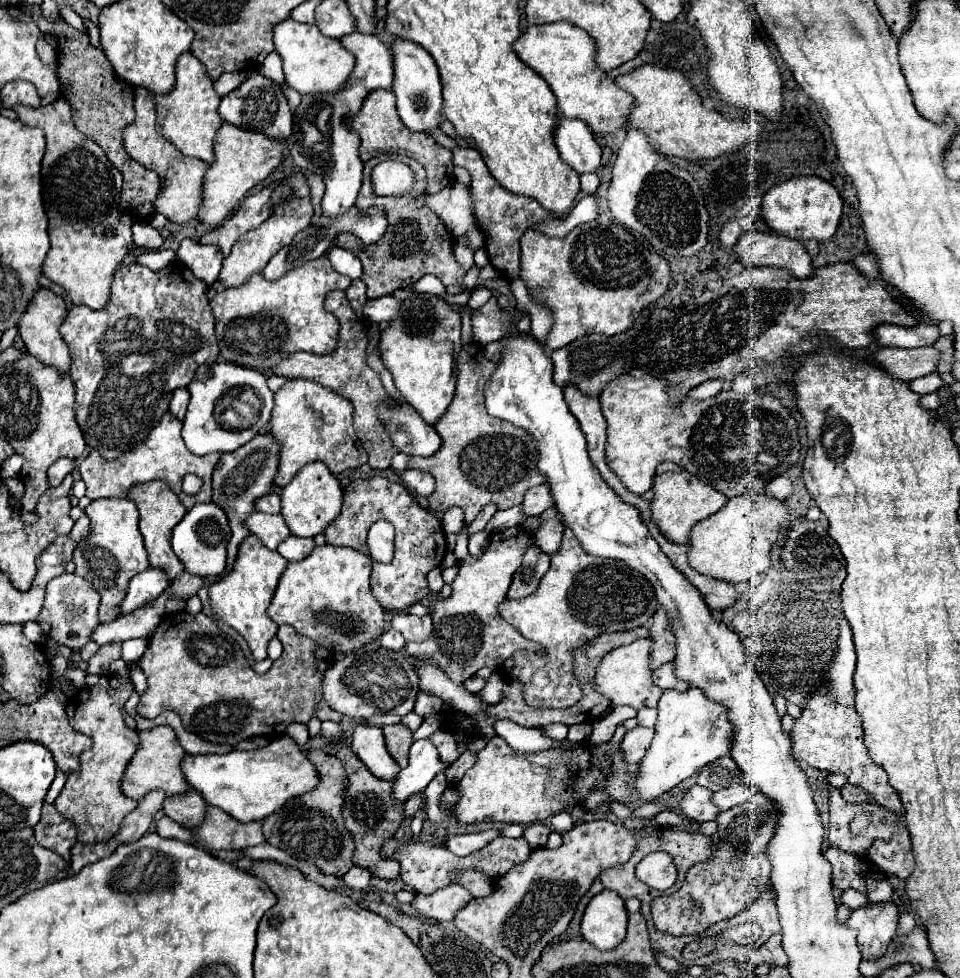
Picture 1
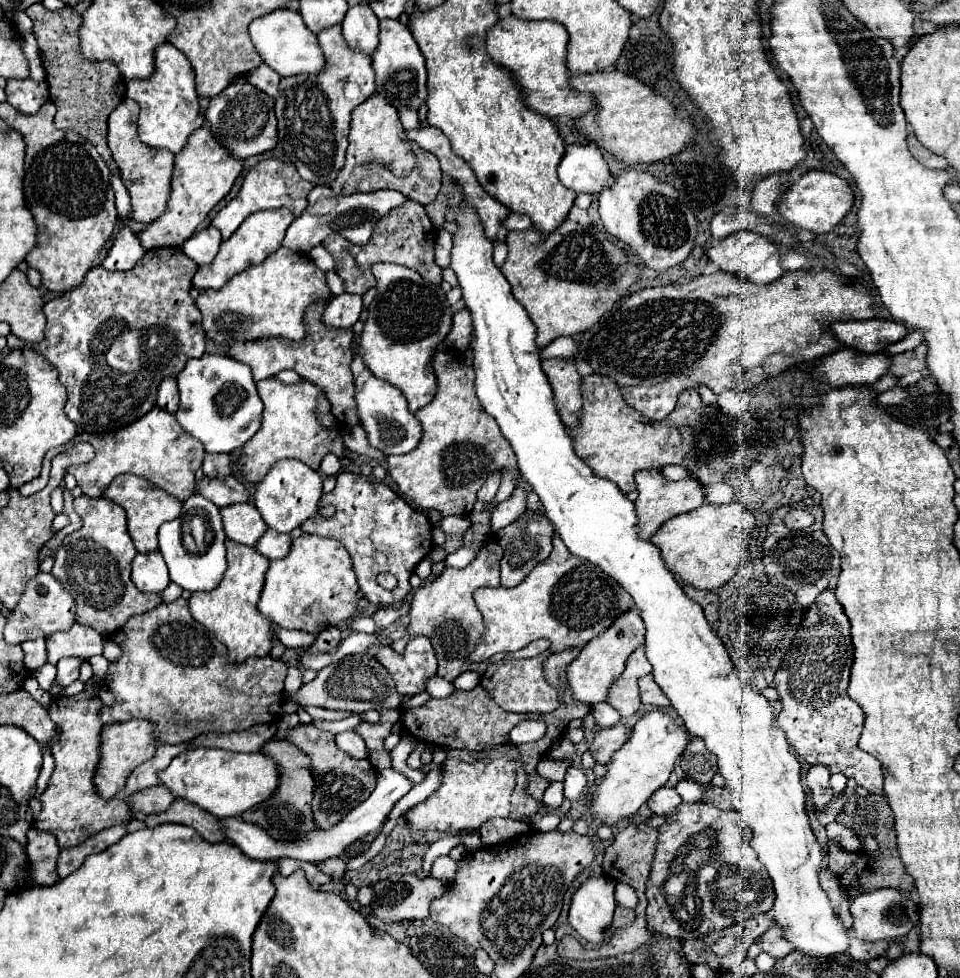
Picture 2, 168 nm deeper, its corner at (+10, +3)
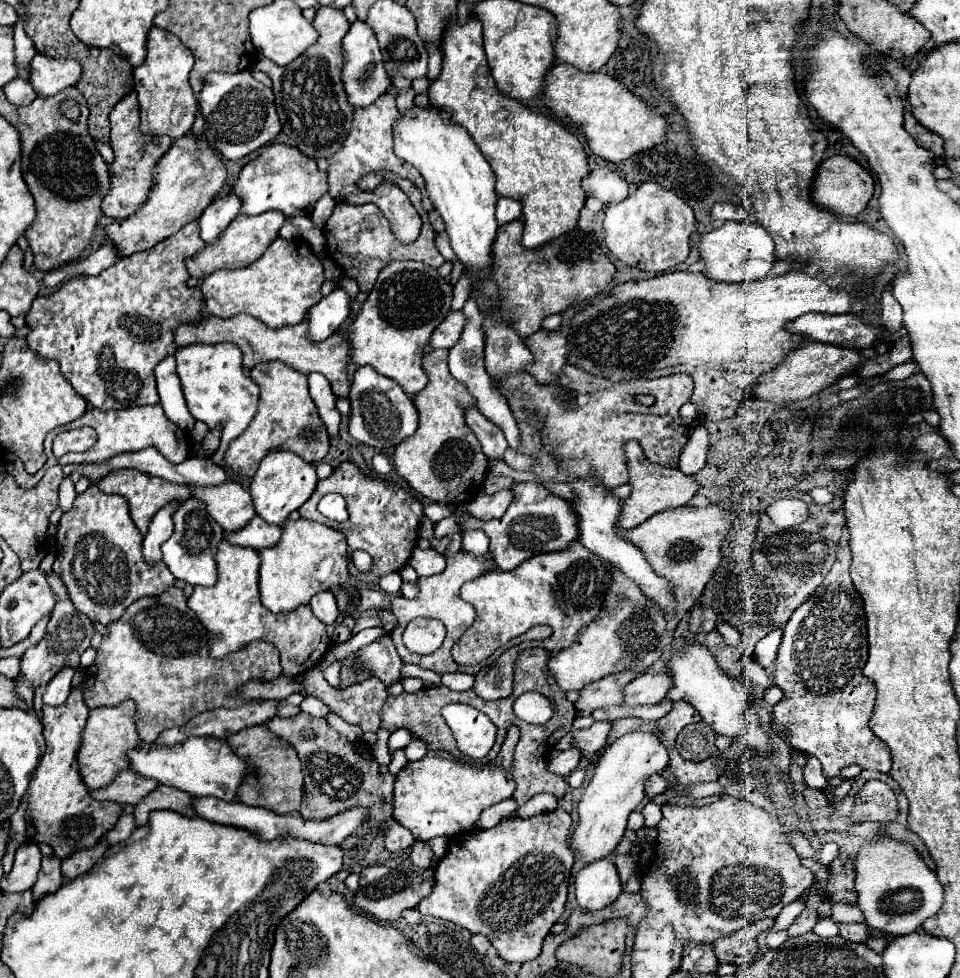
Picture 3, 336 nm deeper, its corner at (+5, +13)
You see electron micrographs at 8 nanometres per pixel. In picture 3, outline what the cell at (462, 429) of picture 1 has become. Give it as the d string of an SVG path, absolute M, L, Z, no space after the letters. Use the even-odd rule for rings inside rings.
M434 349L422 357L428 385L418 395L414 395L420 423L410 439L396 445L392 463L394 471L422 497L438 503L456 503L460 495L472 497L480 493L488 463L476 435L470 431L470 427L466 427L462 419L464 405L472 407L474 399L466 387L450 375L446 359L446 349Z

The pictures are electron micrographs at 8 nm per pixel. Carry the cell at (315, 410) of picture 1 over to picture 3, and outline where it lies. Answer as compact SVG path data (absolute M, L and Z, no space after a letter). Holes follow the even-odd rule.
M268 361L258 363L250 371L250 379L260 387L258 411L250 427L246 427L246 431L242 431L242 435L238 435L238 439L234 439L234 443L230 443L230 447L226 449L224 467L230 469L234 477L252 477L254 471L258 471L258 463L262 461L262 457L268 451L278 449L292 451L300 455L306 463L322 461L330 449L330 437L308 393L308 377L286 367L280 361Z

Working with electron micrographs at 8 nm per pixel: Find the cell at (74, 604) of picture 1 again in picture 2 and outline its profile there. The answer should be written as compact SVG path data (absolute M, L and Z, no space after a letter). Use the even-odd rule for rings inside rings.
M39 571L29 585L25 587L25 593L21 597L21 603L17 609L11 611L11 617L5 625L5 641L9 643L23 643L25 639L37 639L37 637L49 637L57 631L67 631L75 623L75 601L73 595L65 589L65 585L53 577L51 573Z

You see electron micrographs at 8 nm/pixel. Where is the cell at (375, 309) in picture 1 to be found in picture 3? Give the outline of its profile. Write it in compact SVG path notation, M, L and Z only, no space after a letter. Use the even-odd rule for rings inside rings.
M338 287L330 295L326 295L320 303L312 305L306 311L308 321L308 341L324 341L328 339L346 319L350 313L350 295Z

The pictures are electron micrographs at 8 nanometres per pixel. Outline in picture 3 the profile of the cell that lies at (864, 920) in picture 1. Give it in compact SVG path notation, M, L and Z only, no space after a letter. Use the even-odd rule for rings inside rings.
M878 835L876 841L864 845L854 861L854 889L858 895L858 907L872 929L888 935L914 933L924 919L938 913L944 903L944 887L936 873L928 869L914 845L892 839L890 835ZM904 895L906 899L900 901Z

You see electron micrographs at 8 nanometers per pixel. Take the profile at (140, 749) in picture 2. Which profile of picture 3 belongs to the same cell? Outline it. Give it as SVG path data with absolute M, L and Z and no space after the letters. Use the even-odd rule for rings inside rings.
M124 701L116 707L90 709L88 723L82 731L82 743L80 743L80 749L76 755L82 781L88 789L100 789L100 787L110 785L114 775L120 769L128 767L128 761L124 757L126 751L140 745L140 739L138 739L136 727L134 727L134 711L136 711L136 705L130 701Z

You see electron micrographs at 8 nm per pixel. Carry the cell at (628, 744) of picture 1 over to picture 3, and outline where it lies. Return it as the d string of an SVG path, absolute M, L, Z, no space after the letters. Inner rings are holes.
M600 721L600 723L592 723L588 729L580 729L574 733L572 739L572 747L580 749L582 753L596 753L606 745L606 737L610 731L610 723L608 721Z

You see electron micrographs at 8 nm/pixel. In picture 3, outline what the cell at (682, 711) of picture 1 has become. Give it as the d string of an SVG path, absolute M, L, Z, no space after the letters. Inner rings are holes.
M626 733L624 737L620 737L616 743L612 743L604 755L600 757L594 777L590 779L590 783L584 789L582 801L578 803L578 827L572 831L570 839L568 839L568 847L574 851L576 857L580 857L584 861L584 865L594 863L598 859L604 859L606 855L610 855L618 843L624 837L626 831L626 819L628 815L636 809L636 805L644 799L644 781L646 777L654 775L654 773L662 773L668 765L668 751L664 745L660 745L658 737L652 733Z

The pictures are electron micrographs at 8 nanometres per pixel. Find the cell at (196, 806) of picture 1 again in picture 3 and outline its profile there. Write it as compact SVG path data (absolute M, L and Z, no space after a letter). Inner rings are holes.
M122 769L122 771L118 771L118 775L114 777L114 781L108 787L90 791L90 795L92 795L92 799L98 799L98 801L136 805L138 799L148 795L148 791L152 791L156 785L158 783L154 783L154 779L142 779L140 775L134 775L130 769Z

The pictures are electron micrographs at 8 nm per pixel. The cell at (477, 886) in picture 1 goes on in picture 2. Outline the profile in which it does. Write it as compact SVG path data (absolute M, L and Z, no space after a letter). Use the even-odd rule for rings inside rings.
M437 857L431 867L431 877L439 879L443 883L451 883L455 879L453 875L457 873L457 867L459 867L459 863L453 861L451 857Z

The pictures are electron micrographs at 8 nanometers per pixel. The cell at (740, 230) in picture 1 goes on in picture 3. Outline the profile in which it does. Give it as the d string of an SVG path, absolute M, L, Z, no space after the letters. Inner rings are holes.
M716 203L712 207L710 215L712 215L714 221L722 221L722 223L724 221L732 221L734 215L736 215L736 205L732 205L732 203Z

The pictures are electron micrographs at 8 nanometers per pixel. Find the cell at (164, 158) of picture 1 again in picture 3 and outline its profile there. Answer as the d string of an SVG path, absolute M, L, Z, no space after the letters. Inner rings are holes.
M134 93L118 101L108 119L110 119L110 147L114 151L114 161L108 165L110 189L106 197L102 199L100 207L106 217L124 219L124 217L130 217L142 205L142 201L146 201L146 197L150 195L156 161L160 159L162 153L166 153L166 149L170 149L172 139L142 135L142 131L138 129L138 101Z

